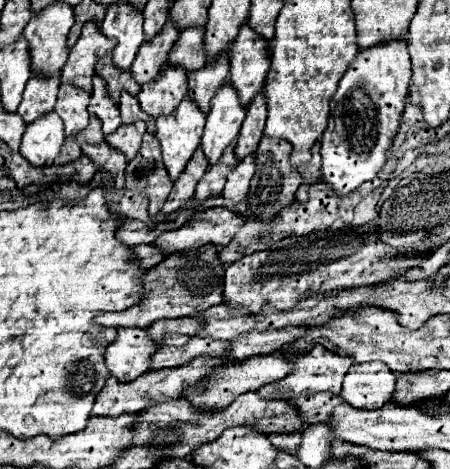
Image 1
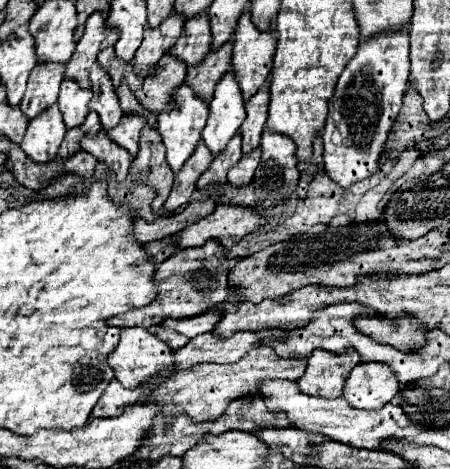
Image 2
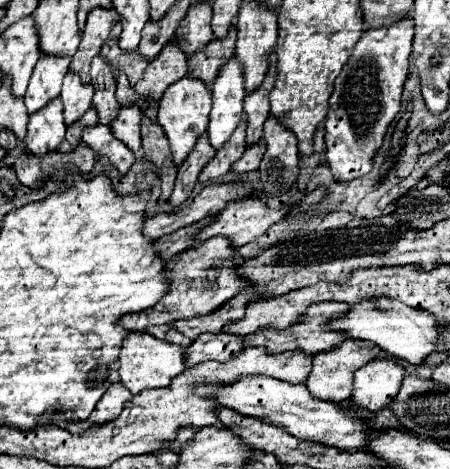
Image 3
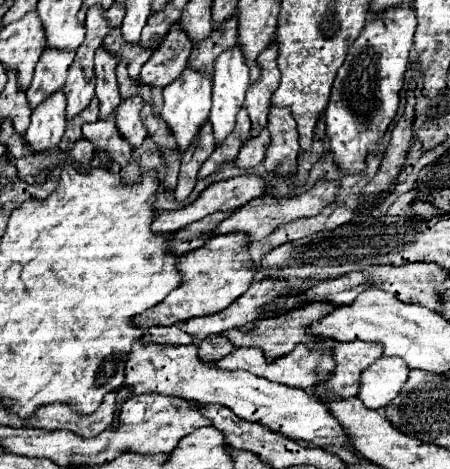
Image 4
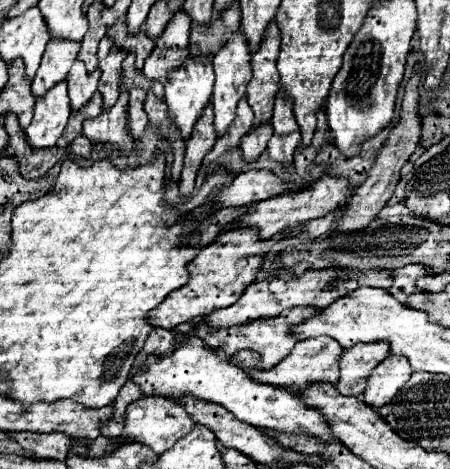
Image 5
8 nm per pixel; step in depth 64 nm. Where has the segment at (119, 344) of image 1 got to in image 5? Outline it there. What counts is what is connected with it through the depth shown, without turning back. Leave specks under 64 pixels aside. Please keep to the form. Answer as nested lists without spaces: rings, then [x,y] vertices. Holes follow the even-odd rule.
[[[184,344],[162,358],[150,356],[148,368],[138,372],[132,380],[136,380],[140,388],[144,388],[146,396],[178,398],[182,394],[192,394],[194,398],[224,406],[238,420],[256,428],[268,428],[278,432],[304,432],[318,438],[332,436],[320,412],[316,412],[314,408],[306,408],[294,392],[286,388],[272,388],[270,384],[258,384],[240,366],[230,364],[226,356],[216,356],[216,352],[210,352],[206,346]]]

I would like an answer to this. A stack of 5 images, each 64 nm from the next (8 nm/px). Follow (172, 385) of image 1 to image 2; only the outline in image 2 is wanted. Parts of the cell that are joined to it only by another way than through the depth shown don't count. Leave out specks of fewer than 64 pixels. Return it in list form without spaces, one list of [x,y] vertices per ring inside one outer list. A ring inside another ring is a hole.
[[[112,380],[112,384],[108,384],[104,396],[100,396],[96,408],[92,410],[92,418],[120,416],[124,408],[132,404],[132,400],[140,400],[140,396],[148,396],[148,392],[152,392],[156,386],[158,384],[142,384],[140,388],[136,388],[136,392],[132,392],[126,390],[118,380]]]

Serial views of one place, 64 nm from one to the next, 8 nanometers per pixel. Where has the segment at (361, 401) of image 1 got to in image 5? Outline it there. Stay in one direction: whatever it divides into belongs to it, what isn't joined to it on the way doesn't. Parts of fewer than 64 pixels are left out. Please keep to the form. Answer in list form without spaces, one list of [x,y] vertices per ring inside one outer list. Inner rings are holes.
[[[388,356],[376,370],[372,370],[372,376],[368,378],[368,390],[364,390],[362,400],[372,408],[380,408],[396,396],[396,392],[408,382],[410,376],[412,366],[408,358]]]

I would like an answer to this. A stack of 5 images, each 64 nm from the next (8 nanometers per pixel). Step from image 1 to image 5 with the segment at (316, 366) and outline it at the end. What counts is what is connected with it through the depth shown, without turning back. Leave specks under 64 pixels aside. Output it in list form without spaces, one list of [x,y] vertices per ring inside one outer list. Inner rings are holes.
[[[386,340],[356,344],[344,350],[340,360],[340,380],[336,390],[342,396],[360,396],[366,388],[366,380],[370,372],[390,354],[390,346]]]

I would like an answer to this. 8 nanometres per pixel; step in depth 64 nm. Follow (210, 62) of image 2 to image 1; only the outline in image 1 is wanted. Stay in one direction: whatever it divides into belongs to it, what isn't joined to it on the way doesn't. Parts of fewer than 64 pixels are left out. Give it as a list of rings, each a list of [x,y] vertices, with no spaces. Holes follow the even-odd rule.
[[[228,50],[216,56],[216,60],[208,60],[202,70],[188,72],[188,96],[200,106],[202,112],[208,112],[214,92],[228,80],[228,72]]]

